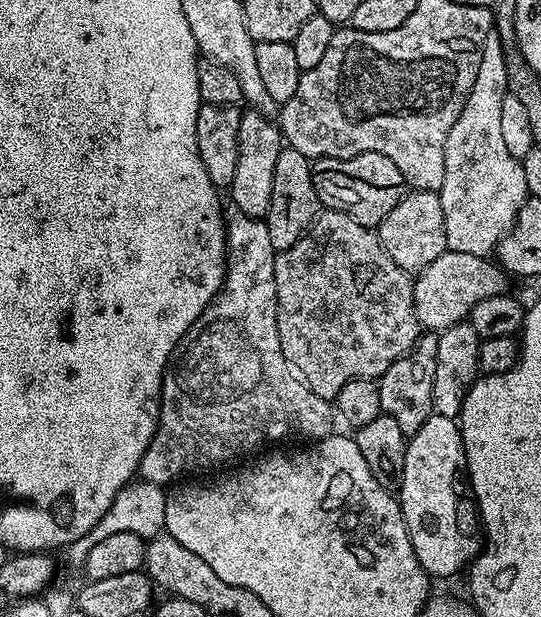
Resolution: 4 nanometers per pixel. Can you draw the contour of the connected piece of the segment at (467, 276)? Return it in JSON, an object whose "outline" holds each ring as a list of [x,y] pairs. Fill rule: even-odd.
{"outline":[[[447,250],[415,276],[413,301],[419,324],[440,332],[469,318],[479,301],[498,296],[506,290],[507,274],[493,260],[483,255]]]}

